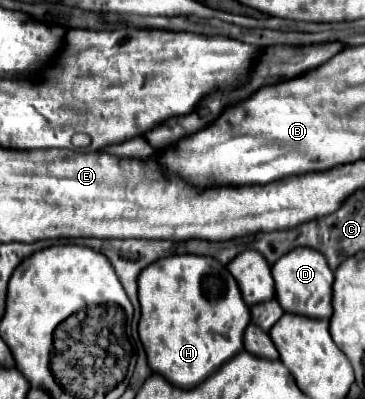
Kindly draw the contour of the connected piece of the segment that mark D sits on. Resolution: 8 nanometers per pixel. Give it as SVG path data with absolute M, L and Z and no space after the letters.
M296 247L290 253L282 255L282 259L272 265L272 271L276 281L276 299L282 303L284 311L316 319L328 319L332 315L334 273L330 271L326 257L320 251L314 251L310 247Z

